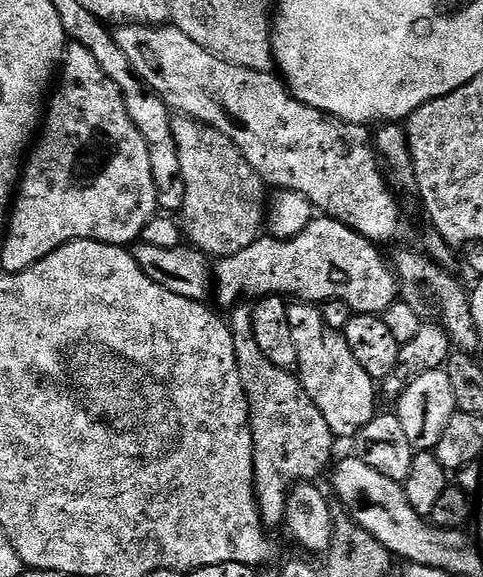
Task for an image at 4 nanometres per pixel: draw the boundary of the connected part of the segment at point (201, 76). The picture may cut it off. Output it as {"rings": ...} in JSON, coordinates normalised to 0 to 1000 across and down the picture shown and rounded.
{"rings":[[[253,40],[234,52],[234,59],[248,88],[265,95],[265,109],[273,109],[273,116],[294,140],[306,144],[306,151],[335,166],[354,192],[395,203],[400,210],[414,210],[472,234],[472,241],[480,241],[480,248],[497,255],[505,276],[522,282],[553,322],[569,329],[617,333],[642,348],[660,371],[689,376],[770,419],[824,418],[839,407],[841,376],[824,357],[826,343],[803,326],[797,298],[774,258],[768,225],[760,218],[733,217],[696,199],[615,175],[565,125],[513,123],[505,116],[458,106],[447,95],[422,88],[414,75],[389,68],[389,61],[381,61],[381,54],[366,50],[358,40]]]}

